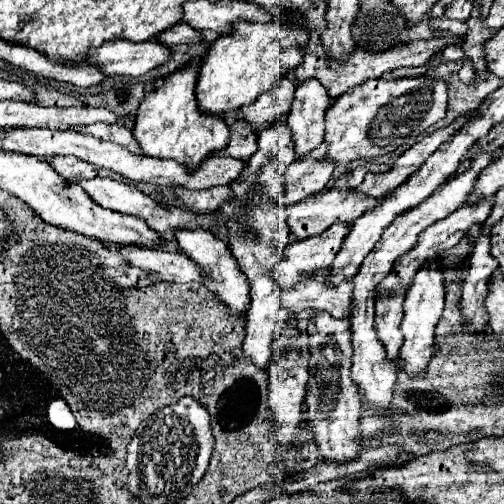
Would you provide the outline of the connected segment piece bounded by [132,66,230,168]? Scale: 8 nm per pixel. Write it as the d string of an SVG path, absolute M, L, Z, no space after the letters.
M178 68L164 78L162 86L152 90L142 100L132 132L146 156L172 158L176 162L184 162L188 168L196 168L200 160L206 160L212 152L224 150L224 146L228 146L230 132L224 118L216 114L204 114L196 104L196 80L196 68Z

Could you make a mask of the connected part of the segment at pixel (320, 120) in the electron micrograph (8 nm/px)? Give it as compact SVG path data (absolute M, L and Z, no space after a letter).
M306 80L296 86L292 112L286 120L296 158L308 156L324 140L324 114L328 108L330 98L318 80Z

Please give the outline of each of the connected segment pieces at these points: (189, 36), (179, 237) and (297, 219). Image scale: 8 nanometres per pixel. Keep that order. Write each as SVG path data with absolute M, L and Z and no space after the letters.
M178 22L172 28L160 32L156 36L156 42L164 44L164 46L174 46L174 44L194 44L194 42L200 42L202 38L204 36L200 32L196 32L194 28L188 28L186 24Z
M196 228L196 230L176 230L174 238L180 246L180 250L184 254L188 254L196 264L202 266L202 270L208 274L204 280L204 286L210 288L216 298L220 298L224 304L228 304L228 310L232 314L244 314L248 310L248 300L250 300L250 292L248 292L248 280L246 276L240 272L232 252L228 250L228 246L218 240L218 236L212 230L206 228Z
M364 162L364 164L352 166L352 168L348 168L348 170L334 182L334 186L328 188L326 192L316 194L316 196L308 196L308 200L302 200L302 202L298 202L298 204L294 204L294 206L284 206L290 232L292 232L294 236L298 236L300 240L302 240L302 238L308 238L308 236L318 236L318 234L322 234L324 230L328 230L336 220L352 222L352 220L356 220L358 216L362 216L364 212L376 208L382 200L380 200L380 198L366 196L366 194L358 194L356 188L362 184L366 172L380 174L380 172L388 172L392 166L394 166L392 162L390 162L390 164Z

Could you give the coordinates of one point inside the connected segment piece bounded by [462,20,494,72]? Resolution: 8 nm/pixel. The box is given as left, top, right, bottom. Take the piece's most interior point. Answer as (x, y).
(474, 41)

